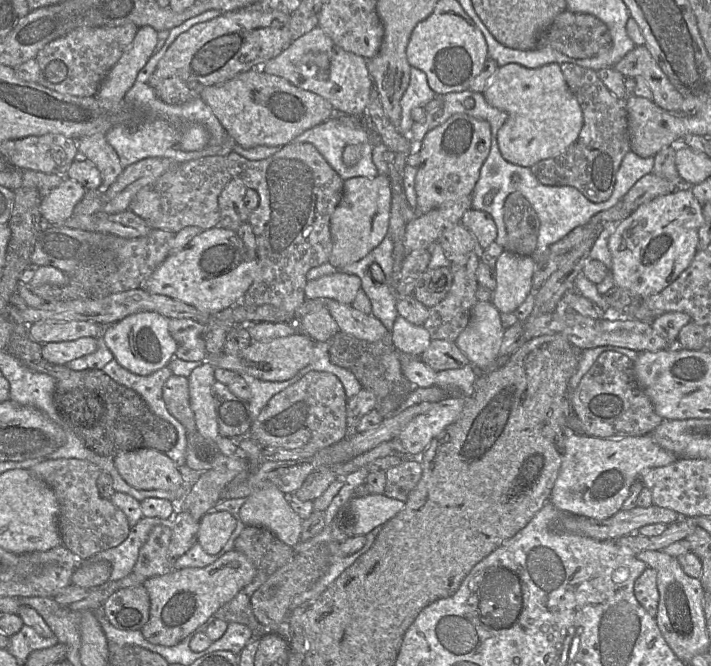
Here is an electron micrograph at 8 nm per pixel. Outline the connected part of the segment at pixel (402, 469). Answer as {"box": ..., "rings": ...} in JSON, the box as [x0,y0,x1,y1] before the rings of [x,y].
{"box":[383,457,422,502],"rings":[[[406,457],[394,467],[385,471],[386,486],[383,495],[406,502],[410,492],[422,476],[422,465],[418,458]]]}

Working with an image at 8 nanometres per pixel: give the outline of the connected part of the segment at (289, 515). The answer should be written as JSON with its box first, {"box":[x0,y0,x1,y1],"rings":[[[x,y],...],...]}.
{"box":[239,486,303,547],"rings":[[[265,486],[252,492],[239,514],[246,526],[266,528],[291,547],[301,541],[303,520],[292,510],[289,497],[276,486]]]}

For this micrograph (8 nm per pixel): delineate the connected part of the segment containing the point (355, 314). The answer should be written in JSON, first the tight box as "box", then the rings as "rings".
{"box":[325,299,388,342],"rings":[[[333,299],[325,300],[325,307],[336,321],[340,332],[360,340],[375,342],[388,334],[380,320],[371,313],[365,314],[352,305],[339,303]]]}

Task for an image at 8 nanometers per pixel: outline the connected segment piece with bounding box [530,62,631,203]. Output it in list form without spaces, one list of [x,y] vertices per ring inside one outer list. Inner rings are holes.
[[[571,62],[560,64],[560,68],[581,107],[583,126],[578,138],[564,152],[537,162],[530,170],[544,185],[571,186],[591,202],[601,203],[613,193],[617,171],[624,156],[631,150],[626,100],[611,93],[593,69]]]

